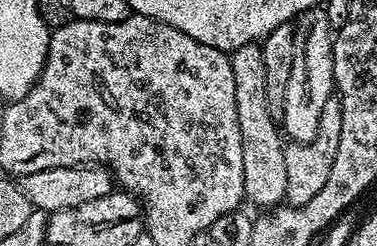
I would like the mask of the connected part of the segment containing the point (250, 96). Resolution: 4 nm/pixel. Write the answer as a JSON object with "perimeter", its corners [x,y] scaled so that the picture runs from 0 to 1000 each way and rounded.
{"perimeter":[[[690,179],[647,183],[615,203],[607,252],[623,305],[623,467],[634,467],[634,565],[645,565],[645,760],[650,817],[692,841],[732,841],[756,817],[761,663],[748,528],[708,451],[708,350],[698,293]]]}

